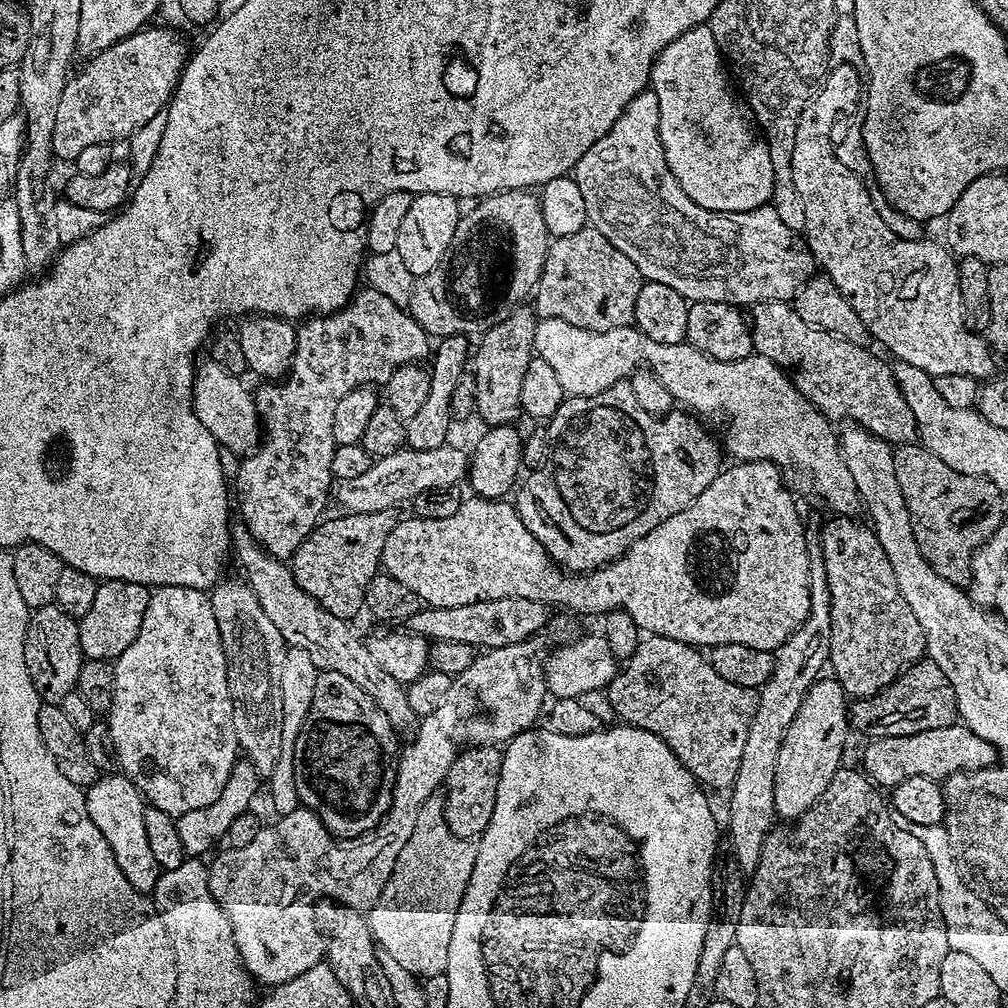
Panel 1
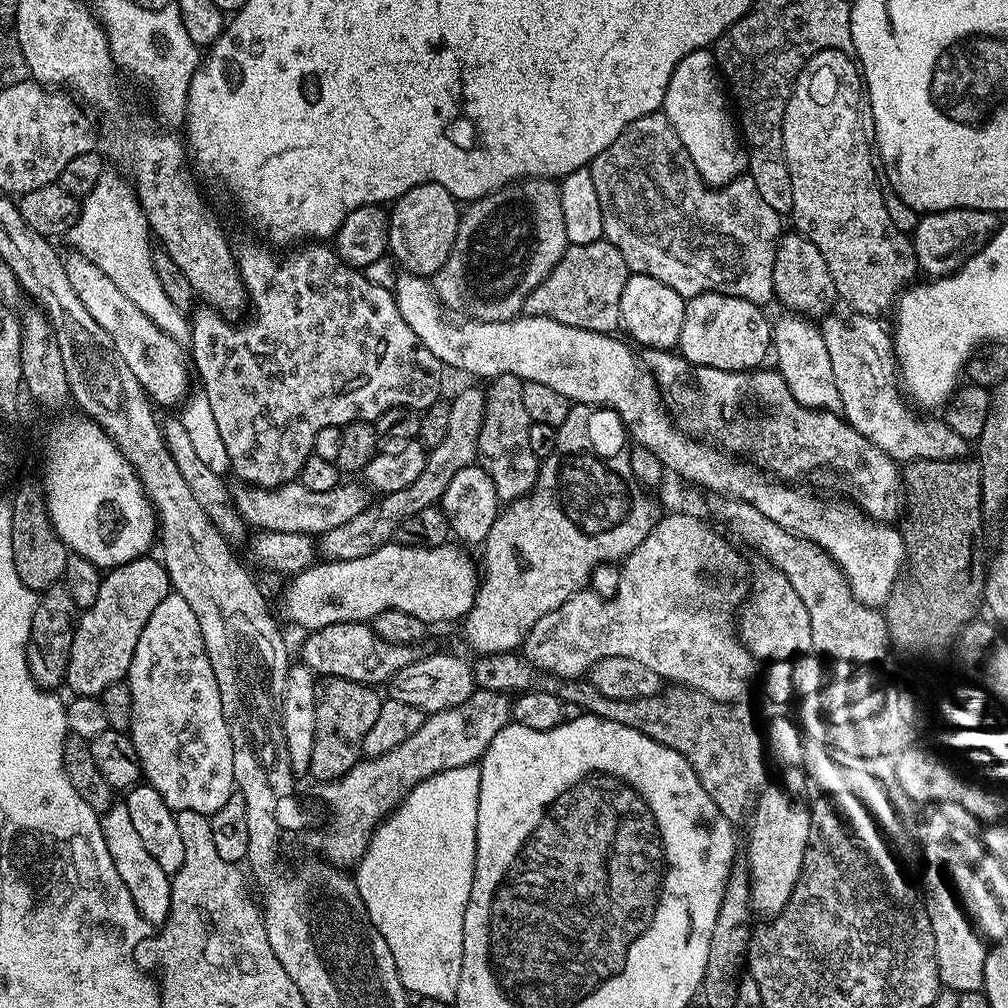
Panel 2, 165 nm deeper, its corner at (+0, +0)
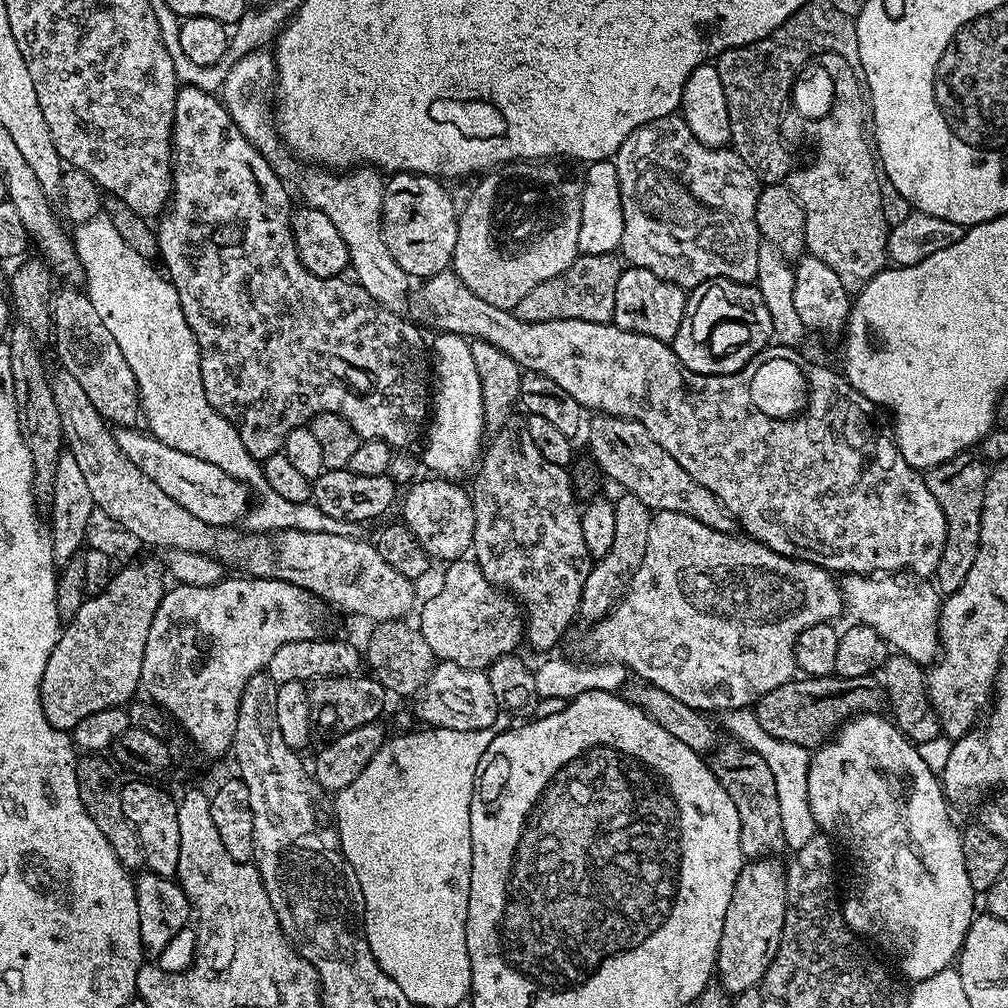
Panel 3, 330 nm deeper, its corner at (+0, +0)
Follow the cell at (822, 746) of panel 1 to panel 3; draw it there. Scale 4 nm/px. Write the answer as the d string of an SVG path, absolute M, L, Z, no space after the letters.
M776 858L749 860L734 882L730 906L726 906L726 922L722 922L720 950L716 954L718 983L725 992L735 994L757 987L763 981L770 962L778 954L782 942L782 926L788 905L786 872Z

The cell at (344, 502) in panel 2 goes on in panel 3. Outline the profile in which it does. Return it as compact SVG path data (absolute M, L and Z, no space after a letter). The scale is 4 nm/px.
M117 427L115 433L122 454L126 454L126 458L130 458L130 462L134 462L134 466L138 466L138 470L142 470L146 478L150 478L150 482L155 482L158 490L170 494L170 498L174 498L178 506L190 510L190 514L194 514L196 518L202 518L207 524L232 526L248 511L249 486L226 474L226 470L214 466L214 462L202 462L202 458L194 458L194 454L182 454L182 450L166 446L166 442L139 427Z

